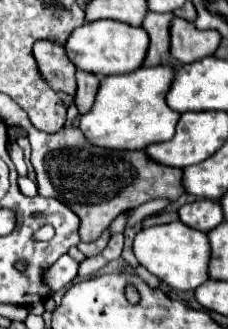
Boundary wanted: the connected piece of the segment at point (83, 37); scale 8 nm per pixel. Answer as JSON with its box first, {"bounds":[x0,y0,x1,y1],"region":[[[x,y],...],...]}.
{"bounds":[66,21,148,75],"region":[[[90,21],[80,25],[72,31],[66,43],[66,55],[72,59],[72,63],[78,69],[96,73],[96,75],[120,75],[120,73],[132,73],[144,63],[148,51],[148,35],[142,27],[130,27],[122,21]]]}

